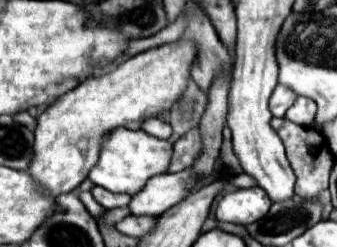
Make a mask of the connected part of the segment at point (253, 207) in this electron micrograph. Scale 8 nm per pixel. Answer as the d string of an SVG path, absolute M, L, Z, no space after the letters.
M254 186L246 190L234 190L228 192L216 206L216 218L220 222L232 222L232 224L250 224L270 210L270 198L268 194Z

